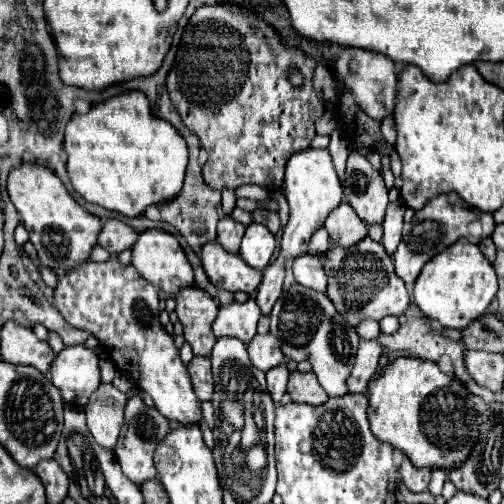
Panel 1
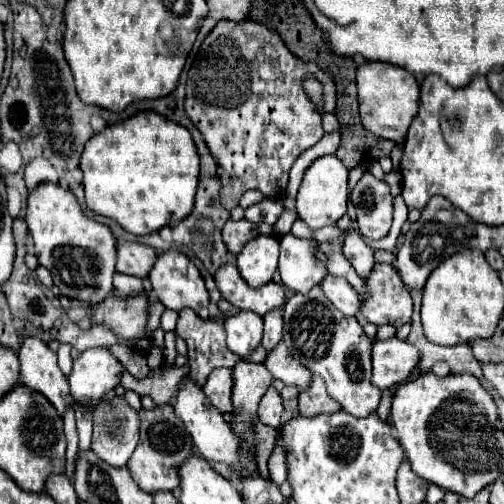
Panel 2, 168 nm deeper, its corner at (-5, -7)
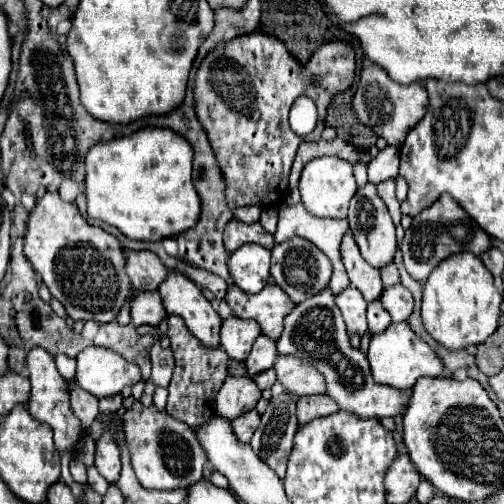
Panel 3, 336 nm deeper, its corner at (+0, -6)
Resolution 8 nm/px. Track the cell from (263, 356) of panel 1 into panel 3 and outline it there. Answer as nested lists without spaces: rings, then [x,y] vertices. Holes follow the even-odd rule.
[[[278,356],[274,368],[288,394],[296,398],[304,394],[326,394],[324,376],[304,360],[294,356]]]

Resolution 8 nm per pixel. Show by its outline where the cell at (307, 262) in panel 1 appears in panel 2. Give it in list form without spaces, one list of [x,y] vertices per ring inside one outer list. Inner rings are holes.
[[[325,275],[321,279],[321,289],[325,291],[325,297],[347,317],[359,317],[359,295],[357,291],[349,285],[349,281],[335,277],[335,275]]]

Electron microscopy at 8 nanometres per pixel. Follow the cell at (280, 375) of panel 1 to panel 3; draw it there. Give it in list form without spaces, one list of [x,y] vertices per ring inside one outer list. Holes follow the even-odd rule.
[[[256,410],[232,420],[232,432],[236,434],[236,438],[240,438],[240,442],[250,442],[256,426],[260,424],[260,416]]]

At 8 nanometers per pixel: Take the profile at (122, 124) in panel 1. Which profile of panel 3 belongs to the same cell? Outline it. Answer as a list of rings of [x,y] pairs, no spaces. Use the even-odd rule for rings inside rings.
[[[146,128],[126,138],[98,142],[86,156],[88,216],[118,228],[126,238],[158,242],[194,228],[202,204],[192,184],[194,152],[174,130]]]

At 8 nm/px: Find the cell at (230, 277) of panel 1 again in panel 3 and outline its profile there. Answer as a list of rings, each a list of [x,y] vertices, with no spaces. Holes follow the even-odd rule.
[[[276,284],[264,286],[258,294],[244,294],[238,286],[230,286],[226,292],[226,302],[234,316],[256,320],[262,332],[272,340],[280,338],[284,330],[284,318],[288,316],[288,310],[296,306]]]

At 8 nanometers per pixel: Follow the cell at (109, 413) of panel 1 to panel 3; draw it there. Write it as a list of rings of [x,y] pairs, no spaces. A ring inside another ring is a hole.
[[[114,418],[108,422],[108,430],[106,434],[96,442],[96,468],[102,474],[102,478],[106,478],[110,484],[116,482],[116,478],[120,478],[120,452],[118,446],[112,442],[112,432],[114,432]]]

